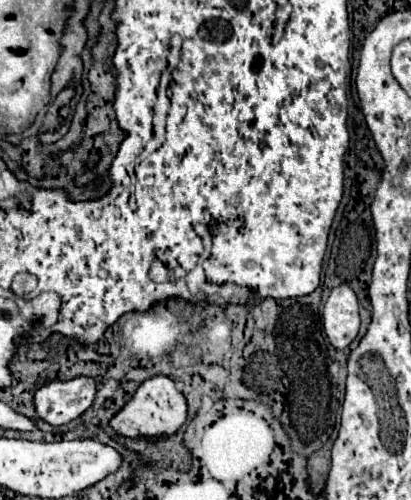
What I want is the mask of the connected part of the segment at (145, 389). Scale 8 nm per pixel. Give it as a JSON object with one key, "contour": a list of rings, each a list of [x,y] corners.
{"contour":[[[158,375],[148,381],[144,381],[136,393],[124,403],[122,409],[110,419],[110,427],[128,439],[140,439],[146,437],[148,441],[158,441],[160,437],[170,437],[176,435],[178,429],[184,425],[188,417],[188,403],[182,391],[178,391],[176,383],[170,377]]]}

